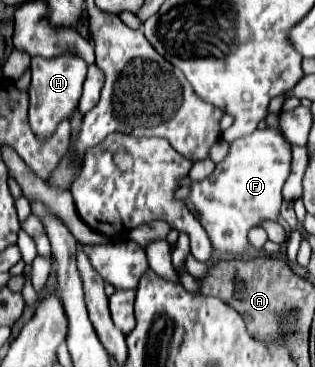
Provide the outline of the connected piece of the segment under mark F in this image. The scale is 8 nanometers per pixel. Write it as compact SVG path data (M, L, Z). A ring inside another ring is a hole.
M254 130L250 136L238 138L230 144L228 156L216 164L216 170L202 182L192 184L188 208L198 212L198 220L208 232L212 246L224 258L244 256L248 244L248 230L260 220L276 220L282 204L282 186L290 174L290 144L280 130Z

